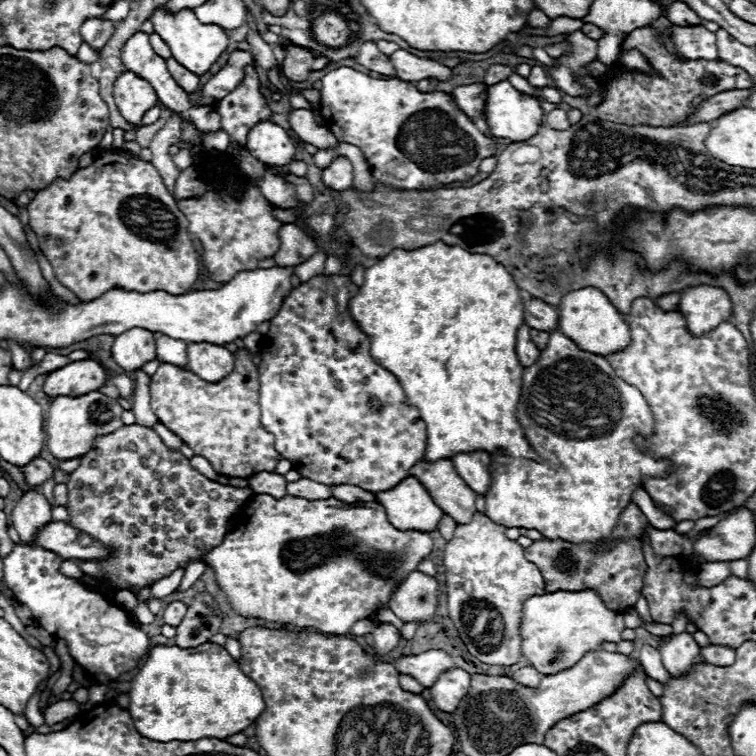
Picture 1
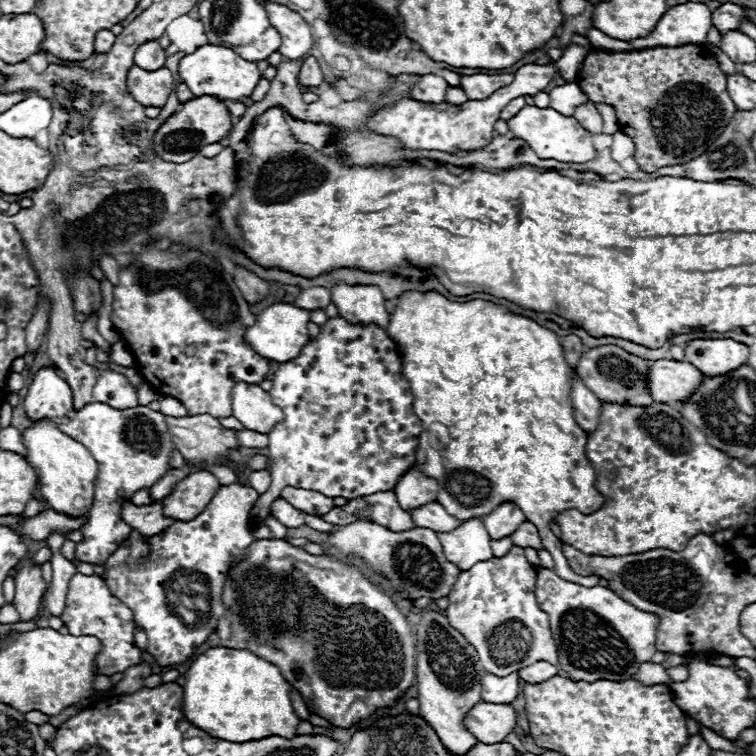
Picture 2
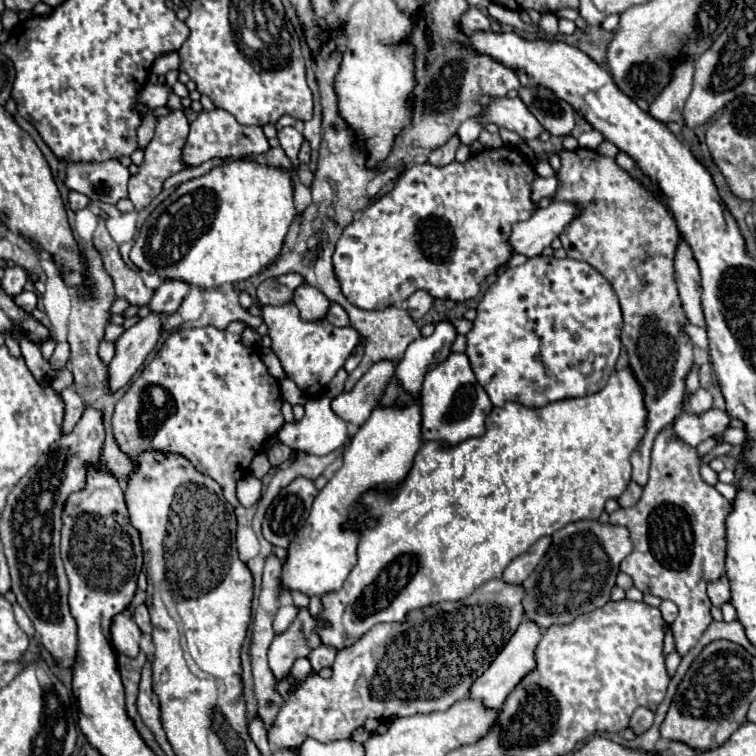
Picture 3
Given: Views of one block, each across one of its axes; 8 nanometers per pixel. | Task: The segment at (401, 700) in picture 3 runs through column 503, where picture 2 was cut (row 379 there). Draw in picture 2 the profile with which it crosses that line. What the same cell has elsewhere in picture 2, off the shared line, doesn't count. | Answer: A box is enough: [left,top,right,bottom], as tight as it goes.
[576,344,654,406]

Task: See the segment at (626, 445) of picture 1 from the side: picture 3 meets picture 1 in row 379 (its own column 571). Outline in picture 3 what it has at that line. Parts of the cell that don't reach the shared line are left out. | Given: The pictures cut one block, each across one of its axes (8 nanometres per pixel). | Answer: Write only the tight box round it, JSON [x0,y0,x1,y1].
[522,520,632,628]

